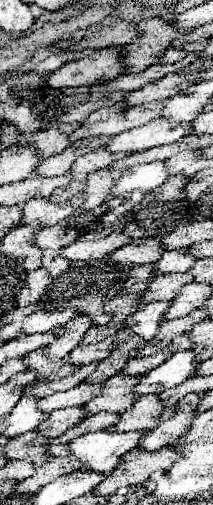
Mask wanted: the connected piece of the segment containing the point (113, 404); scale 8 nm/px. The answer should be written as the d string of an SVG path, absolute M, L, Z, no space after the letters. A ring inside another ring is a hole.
M117 375L111 377L109 381L103 383L101 395L97 399L91 399L89 403L85 403L85 409L89 413L99 413L99 411L115 411L115 413L123 413L125 409L133 407L133 403L137 401L137 393L135 387L141 381L141 377L129 377L129 375Z

